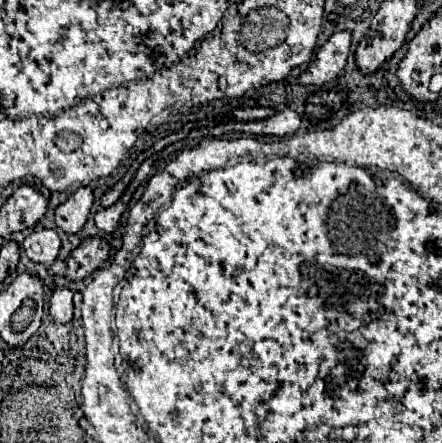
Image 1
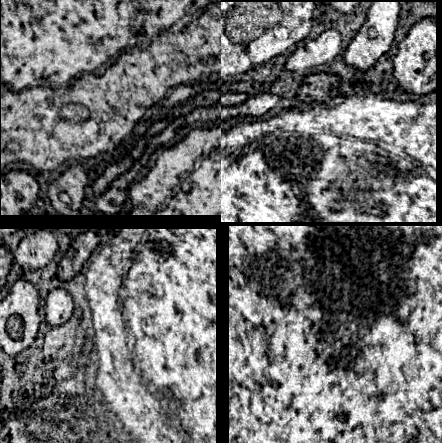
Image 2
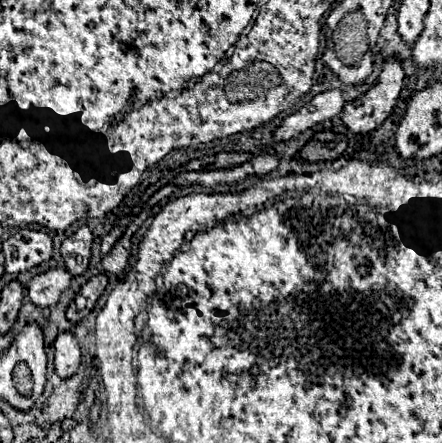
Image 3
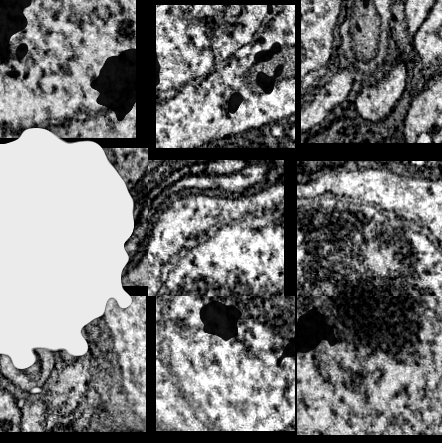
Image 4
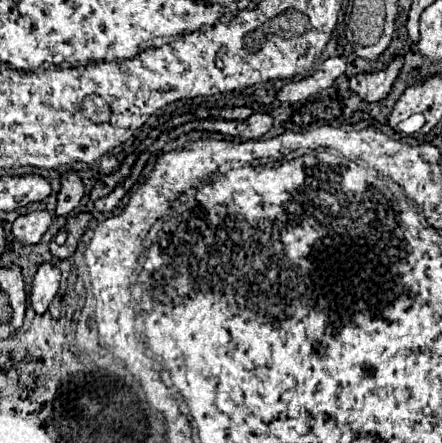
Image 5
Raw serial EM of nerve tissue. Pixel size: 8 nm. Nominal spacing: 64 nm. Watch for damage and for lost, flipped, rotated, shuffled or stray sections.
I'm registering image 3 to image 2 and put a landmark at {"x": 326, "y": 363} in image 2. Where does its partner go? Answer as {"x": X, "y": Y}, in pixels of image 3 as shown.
{"x": 318, "y": 409}

